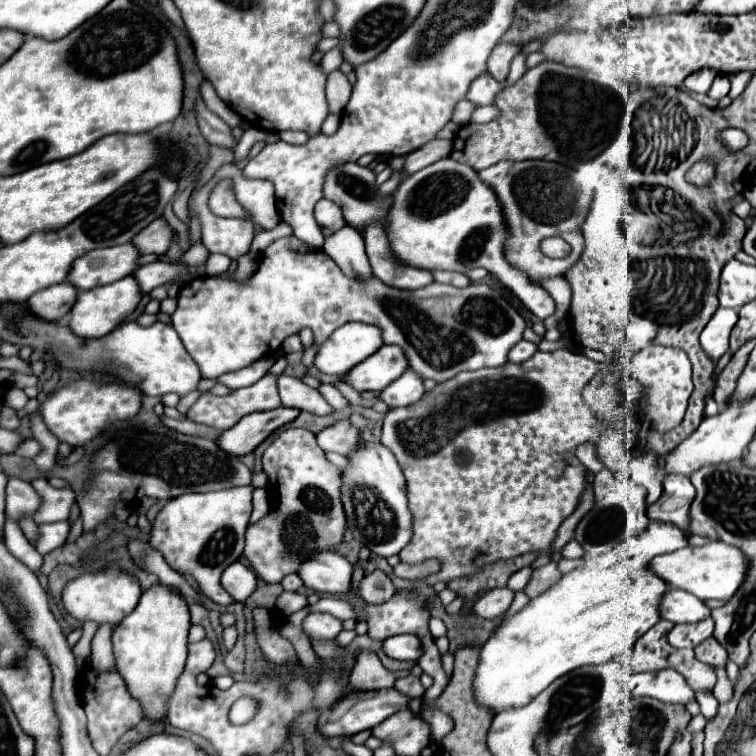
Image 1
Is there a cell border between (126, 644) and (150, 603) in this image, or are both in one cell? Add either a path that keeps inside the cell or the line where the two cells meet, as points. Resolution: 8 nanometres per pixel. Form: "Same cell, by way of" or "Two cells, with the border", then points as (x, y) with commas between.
Same cell, by way of (139, 624)

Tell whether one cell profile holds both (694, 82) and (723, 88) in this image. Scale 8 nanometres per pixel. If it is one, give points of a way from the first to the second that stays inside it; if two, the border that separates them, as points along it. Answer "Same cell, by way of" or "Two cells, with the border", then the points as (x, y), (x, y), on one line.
Two cells, with the border (706, 97), (718, 73)

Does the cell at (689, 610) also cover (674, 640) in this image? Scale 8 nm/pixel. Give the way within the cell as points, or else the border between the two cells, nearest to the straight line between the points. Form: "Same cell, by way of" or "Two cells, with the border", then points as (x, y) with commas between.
Two cells, with the border (674, 624), (697, 623), (698, 621), (708, 619), (708, 617), (711, 616)

